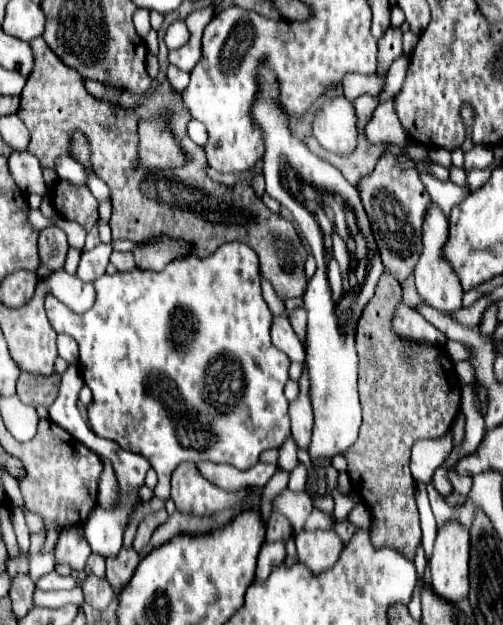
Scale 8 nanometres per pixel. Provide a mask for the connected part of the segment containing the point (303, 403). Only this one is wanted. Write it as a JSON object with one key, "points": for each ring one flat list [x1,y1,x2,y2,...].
{"points":[[305,371,299,379,299,399,293,401,289,405,289,415,291,415,291,431,293,431,293,439,297,443,297,449,309,451,309,443,311,443,311,431,313,431,313,411,309,405,309,395,307,395,307,387,309,387,309,379,305,377]]}

